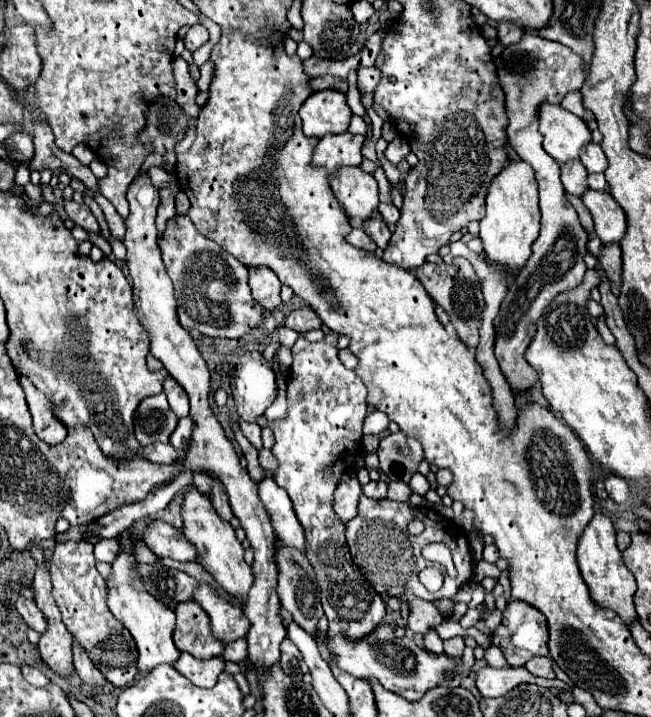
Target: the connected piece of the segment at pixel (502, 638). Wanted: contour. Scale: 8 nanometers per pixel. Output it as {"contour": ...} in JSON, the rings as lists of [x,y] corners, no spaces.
{"contour":[[[510,601],[492,643],[502,649],[512,667],[522,667],[536,655],[548,655],[546,617],[524,601]]]}

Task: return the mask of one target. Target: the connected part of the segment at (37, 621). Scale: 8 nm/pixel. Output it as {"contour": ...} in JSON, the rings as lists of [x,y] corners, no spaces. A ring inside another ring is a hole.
{"contour":[[[18,597],[16,601],[16,609],[20,611],[22,619],[26,621],[26,625],[30,629],[34,629],[36,633],[46,633],[46,619],[42,619],[42,611],[38,611],[36,603],[32,599],[24,599],[24,597]]]}

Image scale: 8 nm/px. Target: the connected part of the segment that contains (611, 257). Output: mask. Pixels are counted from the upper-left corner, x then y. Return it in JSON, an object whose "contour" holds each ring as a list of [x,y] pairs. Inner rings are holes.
{"contour":[[[608,243],[608,245],[602,245],[600,247],[600,253],[598,253],[598,261],[610,281],[610,289],[614,295],[620,293],[620,283],[622,283],[622,251],[620,251],[620,245],[616,243]]]}

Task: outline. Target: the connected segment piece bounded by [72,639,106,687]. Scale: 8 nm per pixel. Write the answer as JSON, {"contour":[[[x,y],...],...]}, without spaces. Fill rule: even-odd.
{"contour":[[[76,639],[72,641],[72,653],[74,653],[74,667],[76,667],[78,675],[82,677],[82,681],[88,683],[88,685],[92,685],[92,687],[102,687],[106,683],[106,679],[96,669],[96,665],[90,661],[90,657],[86,655],[86,651],[76,643]]]}

